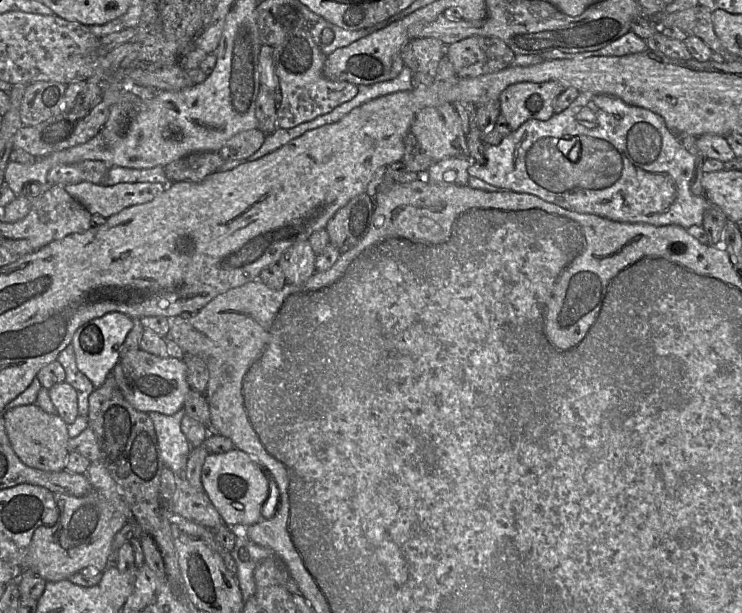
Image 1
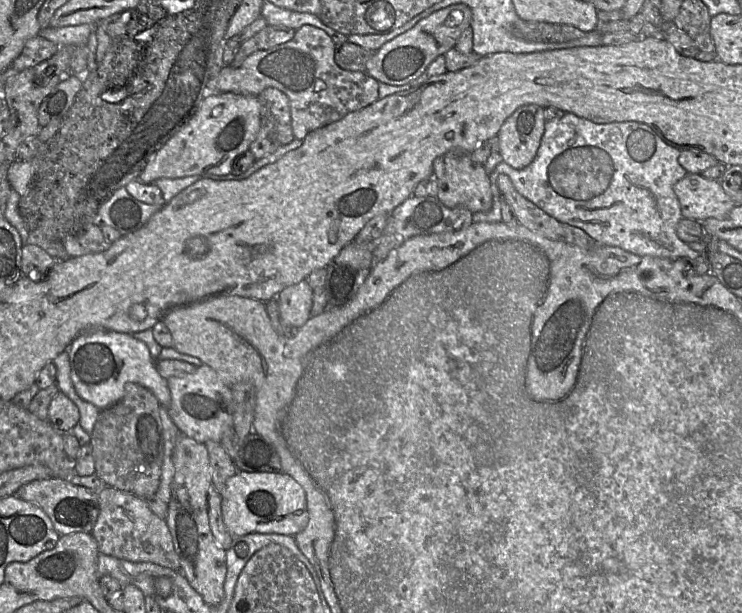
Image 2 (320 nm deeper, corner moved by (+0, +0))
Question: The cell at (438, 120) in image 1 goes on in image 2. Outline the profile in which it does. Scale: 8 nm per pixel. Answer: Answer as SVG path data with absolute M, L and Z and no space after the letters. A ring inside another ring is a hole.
M450 151L433 163L433 178L438 183L438 199L447 207L464 207L472 213L490 211L493 205L491 182L484 165L476 164L471 153Z

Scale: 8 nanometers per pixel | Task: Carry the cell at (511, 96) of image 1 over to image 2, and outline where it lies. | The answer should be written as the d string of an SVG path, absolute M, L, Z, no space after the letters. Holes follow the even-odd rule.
M523 105L503 123L498 135L503 161L524 169L535 159L545 131L545 108Z

